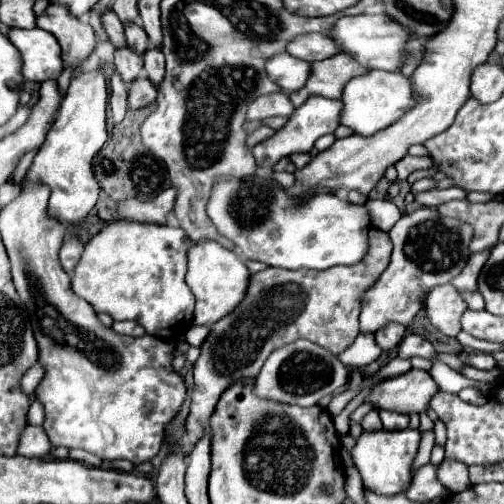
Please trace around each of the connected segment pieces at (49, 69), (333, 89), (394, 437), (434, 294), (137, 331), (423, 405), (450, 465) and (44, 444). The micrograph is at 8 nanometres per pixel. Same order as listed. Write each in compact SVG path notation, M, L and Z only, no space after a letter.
M10 29L10 41L22 53L22 75L28 81L46 81L58 79L62 65L62 49L52 33L44 29Z
M340 53L330 59L312 63L312 67L314 67L314 75L310 77L310 83L306 83L306 87L302 87L300 91L290 95L294 109L298 109L310 95L342 99L344 85L352 77L366 75L370 71L368 67L364 67L356 59L352 59L352 55L348 55L348 53Z
M414 429L362 431L362 435L356 439L356 445L352 447L352 459L362 475L364 485L378 495L398 495L406 491L412 479L410 467L418 453L418 443L420 443L420 433Z
M450 283L434 287L426 297L424 309L428 321L446 337L456 337L460 333L460 317L466 311L466 303Z
M114 321L112 329L116 333L120 333L120 335L130 335L130 337L142 337L142 335L146 335L142 325L138 325L134 321Z
M410 369L404 375L382 381L374 387L366 401L372 401L376 409L390 409L396 413L422 413L428 411L430 399L438 393L434 379L420 369Z
M444 457L444 461L438 465L438 481L448 487L452 493L460 493L466 491L466 487L470 487L470 479L468 479L468 465Z
M28 427L22 433L18 453L24 457L46 457L52 455L52 443L48 441L48 435L42 427Z

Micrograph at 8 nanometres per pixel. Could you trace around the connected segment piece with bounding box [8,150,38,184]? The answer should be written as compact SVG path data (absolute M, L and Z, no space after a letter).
M38 150L30 151L22 157L22 159L16 165L16 169L12 173L11 177L9 178L9 182L20 184L25 176L26 172L28 171L29 167L33 162L33 158L36 155Z

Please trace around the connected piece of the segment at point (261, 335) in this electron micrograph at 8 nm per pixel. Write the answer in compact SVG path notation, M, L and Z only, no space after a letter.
M372 229L370 231L370 251L366 259L362 263L356 263L354 267L332 267L330 271L310 271L310 269L288 271L288 269L268 267L260 273L250 275L248 289L246 289L242 303L232 313L228 313L226 317L210 325L210 333L206 341L200 345L200 357L192 367L194 391L192 391L192 405L190 405L190 419L188 419L190 437L192 439L202 437L202 423L210 419L210 415L216 409L218 399L234 381L242 377L254 379L254 375L258 375L268 355L284 347L286 343L294 343L296 339L308 339L328 349L334 355L340 355L344 349L348 349L358 335L358 315L360 315L362 295L378 281L380 273L388 267L390 253L392 253L392 243L390 243L388 233L380 229Z

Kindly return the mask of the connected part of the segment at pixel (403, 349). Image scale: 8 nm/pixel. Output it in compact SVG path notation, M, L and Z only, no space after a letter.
M408 333L402 343L398 345L398 357L400 359L412 359L412 357L424 357L430 361L438 359L438 351L434 349L434 345L416 333Z

